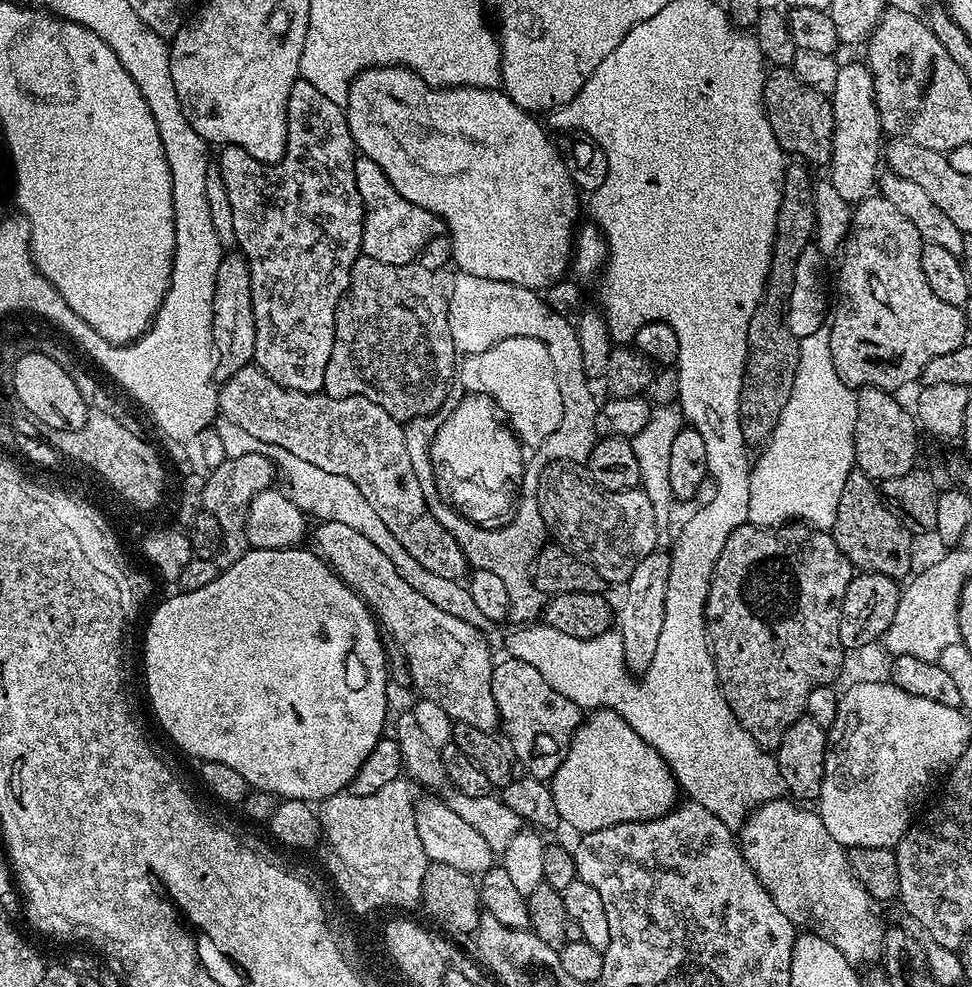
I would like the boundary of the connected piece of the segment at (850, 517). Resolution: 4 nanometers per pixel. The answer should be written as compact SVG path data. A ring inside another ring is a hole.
M853 470L846 478L846 486L842 486L842 498L838 498L834 526L830 531L838 550L842 550L853 569L889 576L897 582L903 581L913 571L913 533L888 507L877 481L862 471Z

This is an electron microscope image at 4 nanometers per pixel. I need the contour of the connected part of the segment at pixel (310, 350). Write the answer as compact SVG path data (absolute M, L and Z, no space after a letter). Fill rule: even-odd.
M302 78L296 79L290 90L288 99L288 141L284 157L276 164L263 164L258 162L246 150L229 144L221 147L218 167L222 174L222 182L226 186L226 195L230 197L230 210L234 210L234 234L236 235L235 247L240 255L248 259L250 266L250 294L254 306L254 326L256 327L256 345L254 346L254 364L261 368L270 379L278 386L289 388L295 392L320 392L324 386L326 362L330 362L330 352L336 334L336 310L340 299L348 290L352 266L362 255L360 243L364 229L364 203L358 194L358 182L354 182L354 166L358 149L352 141L350 126L345 109L339 104L330 102L326 94L321 94L316 87L310 86Z

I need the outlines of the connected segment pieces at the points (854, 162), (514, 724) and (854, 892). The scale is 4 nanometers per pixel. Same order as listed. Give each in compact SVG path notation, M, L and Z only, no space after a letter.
M841 63L838 82L834 82L830 99L834 110L834 138L832 158L826 176L832 181L834 190L838 190L842 198L846 198L849 204L855 206L861 200L873 195L878 184L876 167L881 167L882 164L880 115L876 109L872 72L868 69L867 63Z
M504 658L492 669L492 694L496 713L500 716L499 727L504 728L503 739L514 757L515 763L524 767L523 771L535 780L551 781L552 775L558 770L558 766L568 753L568 747L572 741L572 735L582 723L582 709L571 701L570 698L554 688L549 682L530 666L527 662L516 659Z
M788 798L771 800L760 805L745 819L738 829L738 847L750 870L762 882L762 886L772 896L778 910L805 916L809 920L811 931L826 938L854 966L872 966L881 959L884 952L885 925L880 925L878 917L872 913L874 900L866 889L859 884L858 878L848 868L848 853L844 845L830 838L830 830L820 821L815 811L807 812L807 807Z

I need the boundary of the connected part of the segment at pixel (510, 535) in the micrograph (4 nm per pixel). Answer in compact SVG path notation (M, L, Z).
M562 414L558 428L532 452L532 457L531 455L527 457L524 465L527 480L525 480L525 499L522 502L522 510L520 510L518 520L504 532L498 532L498 530L478 532L478 530L470 528L468 524L464 524L462 520L458 520L454 514L448 514L438 504L436 494L434 494L434 464L429 453L425 449L423 452L418 446L410 447L410 462L414 466L414 474L418 474L418 482L422 486L422 494L426 498L428 509L431 510L438 522L442 522L442 526L446 526L446 530L450 530L450 534L454 534L458 543L461 540L468 540L468 551L465 554L472 552L468 562L473 569L486 568L502 578L506 584L506 590L509 591L511 619L520 620L516 622L535 621L543 613L546 603L545 593L533 584L531 573L536 555L540 553L546 543L544 519L538 510L536 501L536 484L540 481L544 467L547 464L552 464L555 460L569 460L570 463L578 465L583 465L587 461L588 455L592 452L598 439L596 423L598 423L598 416L594 414Z

